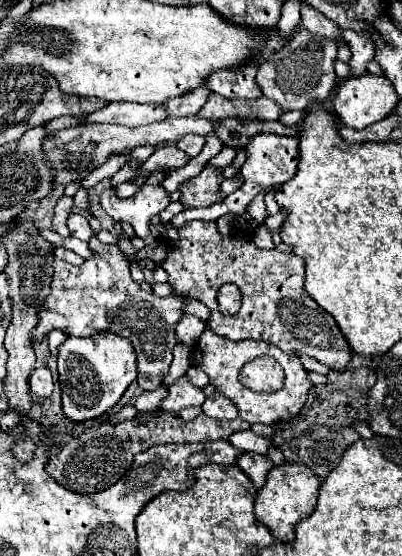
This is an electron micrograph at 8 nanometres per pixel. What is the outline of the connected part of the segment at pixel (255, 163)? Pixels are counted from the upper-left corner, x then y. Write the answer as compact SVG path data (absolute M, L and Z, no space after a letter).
M261 133L251 137L247 149L247 161L241 167L241 175L245 177L245 183L241 189L237 189L235 193L231 193L229 197L225 197L221 203L211 205L211 207L199 207L199 209L187 209L181 211L179 215L175 215L171 220L172 225L178 229L185 224L185 221L193 221L193 219L203 219L203 221L217 221L221 215L233 213L233 215L243 215L247 213L247 207L251 203L251 199L255 199L255 195L259 191L269 191L275 185L281 185L289 179L295 177L297 173L297 163L299 163L299 141L293 137L279 137L273 133Z

